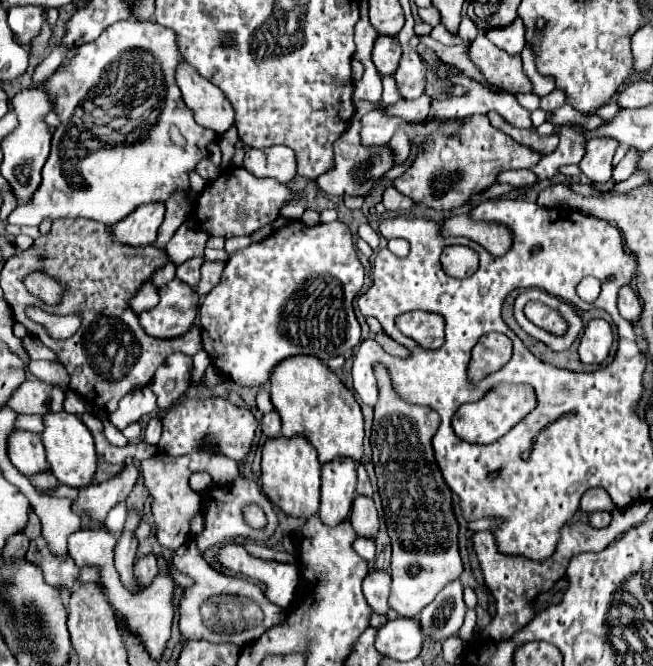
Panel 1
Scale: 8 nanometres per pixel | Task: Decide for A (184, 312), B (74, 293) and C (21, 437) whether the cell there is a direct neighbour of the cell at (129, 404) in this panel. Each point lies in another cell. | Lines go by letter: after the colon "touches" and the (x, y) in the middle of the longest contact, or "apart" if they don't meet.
A: apart
B: touches (127, 393)
C: apart

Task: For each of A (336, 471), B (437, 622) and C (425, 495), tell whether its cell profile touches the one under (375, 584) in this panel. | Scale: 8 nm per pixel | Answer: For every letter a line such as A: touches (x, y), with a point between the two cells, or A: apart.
A: apart
B: apart
C: touches (389, 589)

